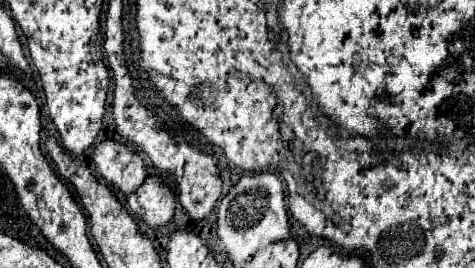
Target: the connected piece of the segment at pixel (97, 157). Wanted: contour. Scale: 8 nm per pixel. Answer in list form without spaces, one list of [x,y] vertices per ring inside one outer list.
[[[104,139],[94,145],[92,161],[96,165],[98,175],[110,183],[116,185],[124,195],[138,189],[138,185],[146,179],[146,163],[144,159],[134,151],[132,145]]]

